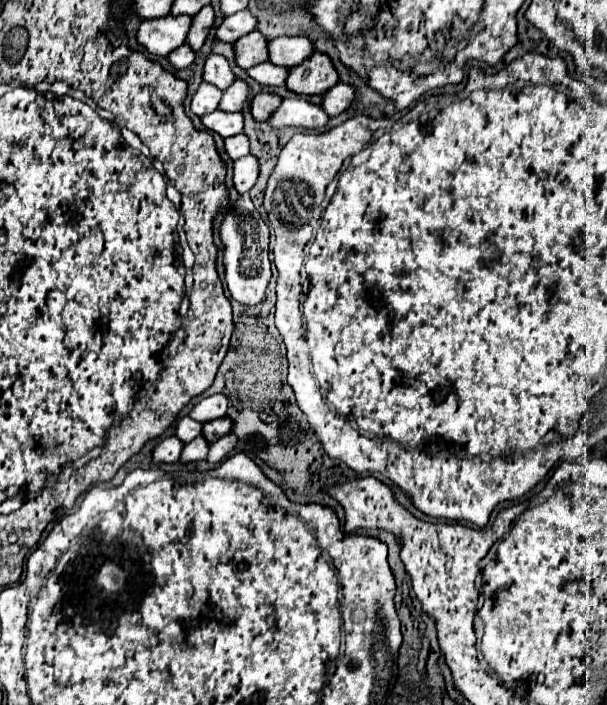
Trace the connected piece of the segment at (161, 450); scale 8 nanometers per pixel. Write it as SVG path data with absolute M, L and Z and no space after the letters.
M167 437L153 449L153 463L175 463L177 457L181 455L181 441L177 437Z

